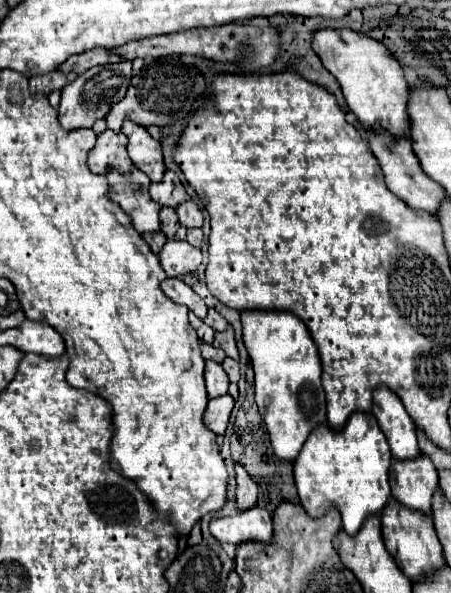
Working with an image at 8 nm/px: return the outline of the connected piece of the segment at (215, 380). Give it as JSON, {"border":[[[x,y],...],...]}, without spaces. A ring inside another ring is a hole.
{"border":[[[207,361],[207,363],[205,363],[205,383],[207,383],[207,393],[209,393],[209,397],[221,397],[221,395],[227,393],[229,377],[227,377],[227,373],[221,369],[219,363]]]}

